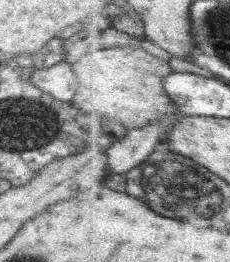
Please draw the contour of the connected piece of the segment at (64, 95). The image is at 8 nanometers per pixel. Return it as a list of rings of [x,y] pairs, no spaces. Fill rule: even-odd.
[[[59,62],[48,68],[41,68],[33,73],[30,72],[29,83],[51,94],[56,100],[72,103],[72,98],[76,94],[78,79],[74,76],[74,71],[67,62]]]

